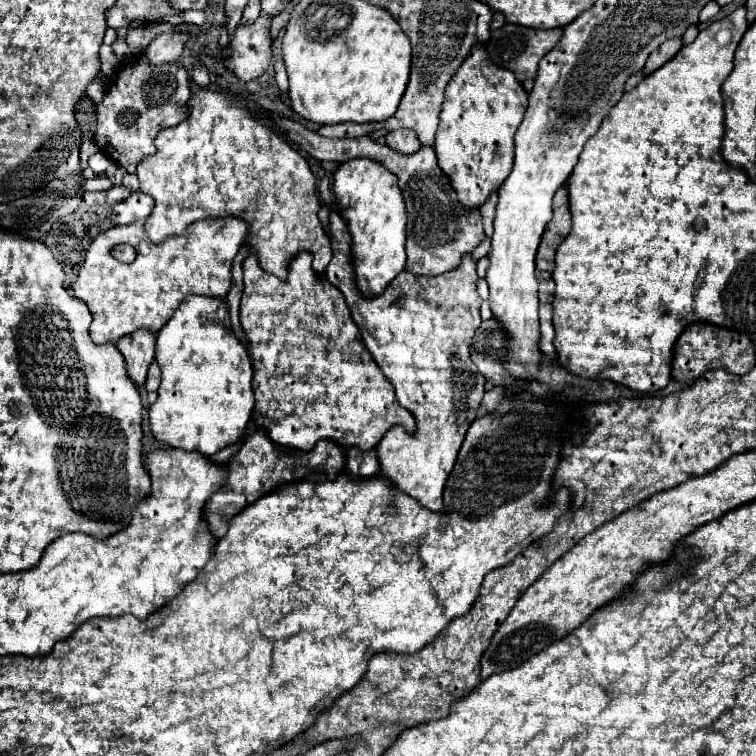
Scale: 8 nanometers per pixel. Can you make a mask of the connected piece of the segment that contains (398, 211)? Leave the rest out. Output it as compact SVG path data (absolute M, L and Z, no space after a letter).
M354 158L340 164L334 174L332 190L340 206L340 214L344 214L350 224L356 284L366 296L380 294L406 266L404 244L408 214L398 178L372 158Z

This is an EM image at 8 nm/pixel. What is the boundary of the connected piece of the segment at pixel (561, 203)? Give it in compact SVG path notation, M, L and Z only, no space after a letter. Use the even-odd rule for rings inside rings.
M560 186L558 192L554 194L554 218L548 222L542 242L536 254L536 268L554 272L554 254L560 242L570 234L572 228L572 216L570 216L570 206L568 206L568 186Z

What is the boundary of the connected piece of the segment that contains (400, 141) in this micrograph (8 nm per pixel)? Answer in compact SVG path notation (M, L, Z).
M404 128L388 132L386 142L388 142L390 148L394 148L398 152L404 152L404 154L412 154L420 148L420 140L416 138L416 132L414 130L404 130Z

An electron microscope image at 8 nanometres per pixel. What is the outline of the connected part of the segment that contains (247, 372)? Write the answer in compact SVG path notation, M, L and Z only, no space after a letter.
M188 296L156 336L156 362L162 370L162 384L158 388L158 400L150 406L150 428L168 446L196 450L204 456L212 456L224 446L238 442L254 410L252 360L244 344L234 336L230 320L218 318L218 306L222 302L216 296Z

